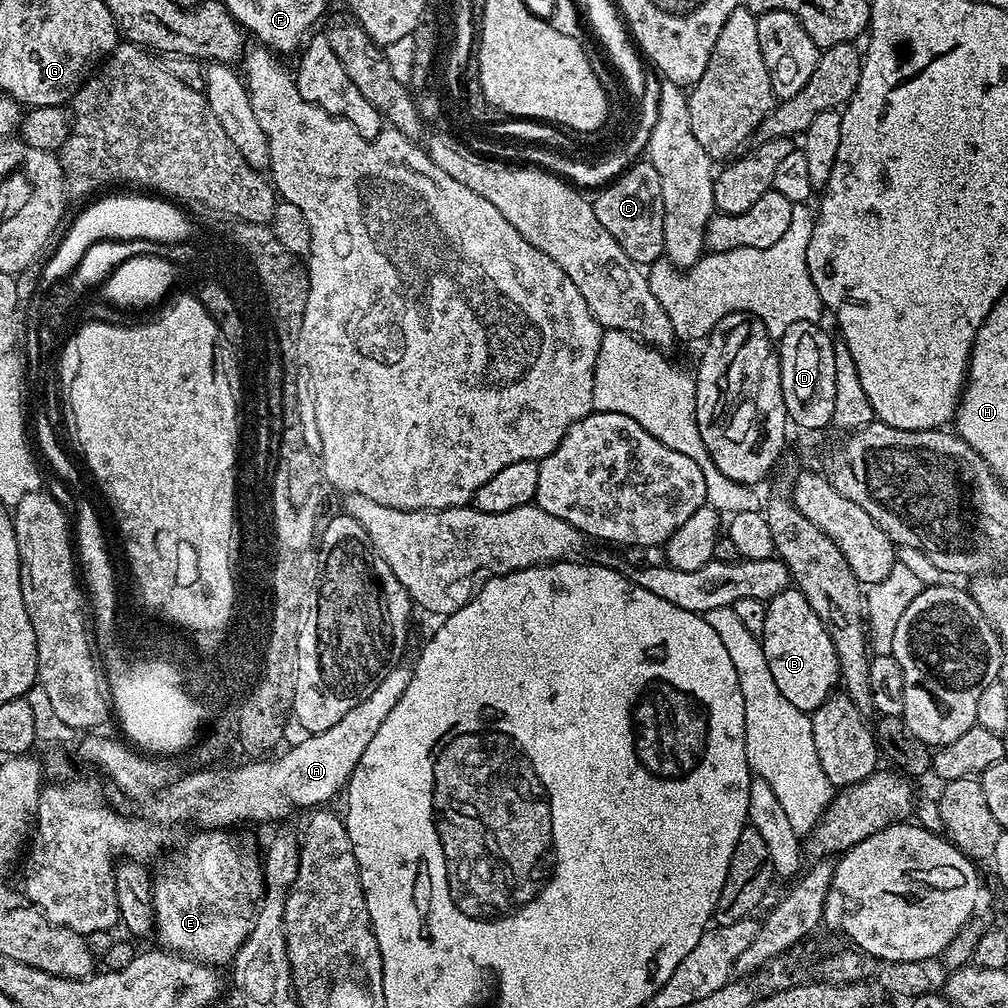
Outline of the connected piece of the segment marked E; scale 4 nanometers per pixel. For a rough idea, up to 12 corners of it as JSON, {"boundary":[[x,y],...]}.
{"boundary":[[202,830],[152,881],[165,949],[227,965],[264,899],[261,853]]}

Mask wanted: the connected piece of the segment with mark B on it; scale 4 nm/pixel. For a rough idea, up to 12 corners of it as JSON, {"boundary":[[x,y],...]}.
{"boundary":[[795,586],[762,643],[786,702],[811,714],[841,683],[830,634]]}

